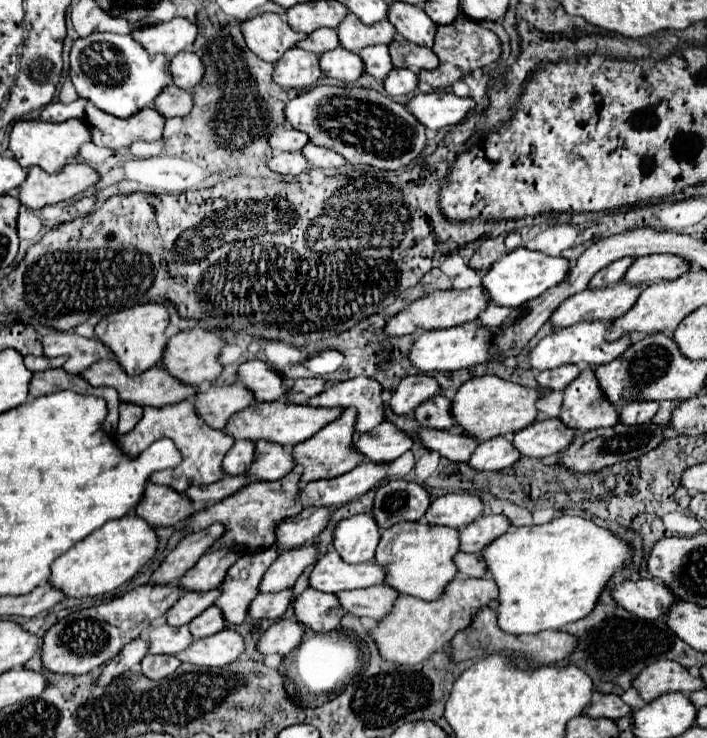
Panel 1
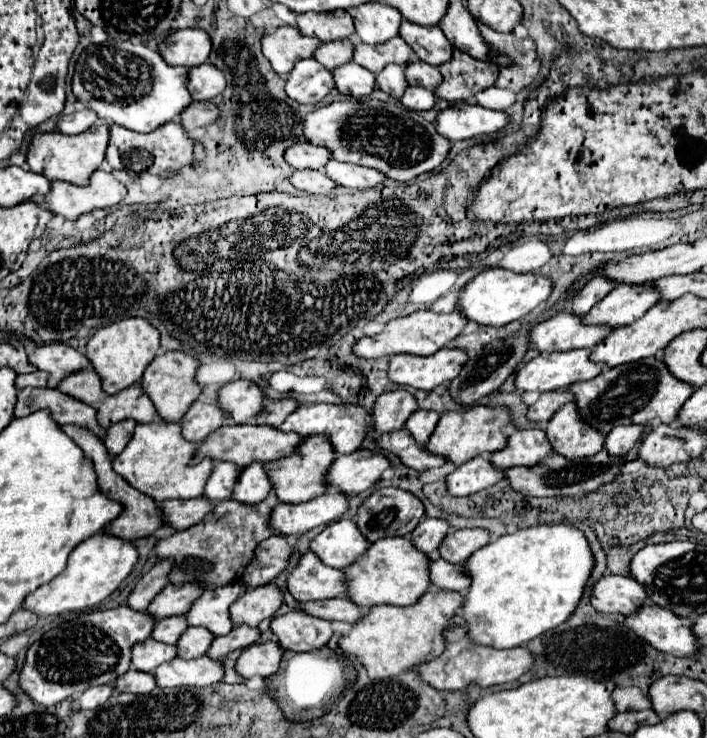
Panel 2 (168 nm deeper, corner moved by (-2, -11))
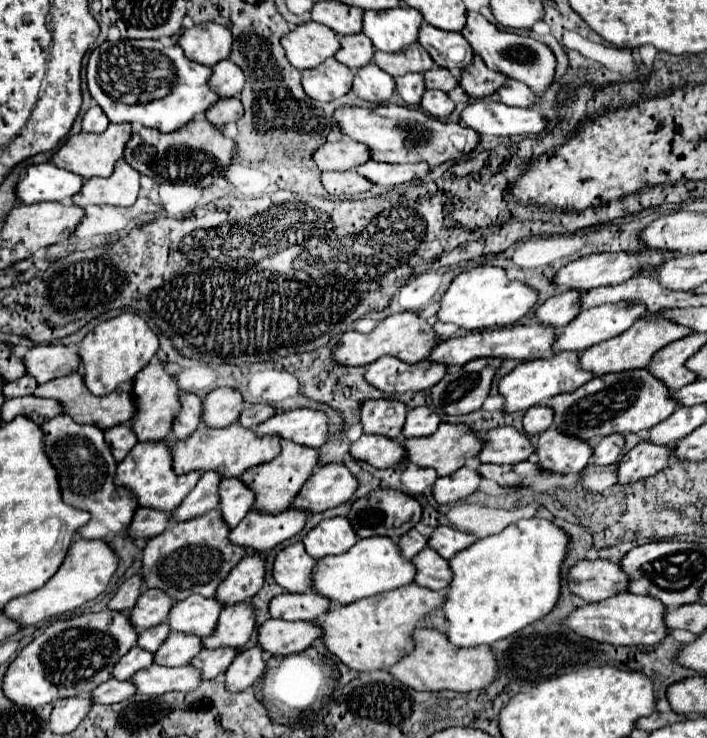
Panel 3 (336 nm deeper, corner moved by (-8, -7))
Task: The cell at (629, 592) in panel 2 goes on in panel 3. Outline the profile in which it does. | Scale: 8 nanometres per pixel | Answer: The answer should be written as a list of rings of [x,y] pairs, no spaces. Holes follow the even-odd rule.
[[[582,559],[568,569],[568,587],[572,595],[586,603],[604,601],[620,591],[626,591],[628,579],[620,567],[606,559]]]

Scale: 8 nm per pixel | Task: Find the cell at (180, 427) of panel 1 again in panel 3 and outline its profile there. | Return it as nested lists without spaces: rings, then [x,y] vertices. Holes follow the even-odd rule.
[[[138,443],[122,463],[118,463],[118,471],[114,477],[114,483],[118,487],[128,489],[136,501],[138,507],[150,507],[156,511],[172,511],[184,495],[198,483],[200,473],[192,471],[188,475],[176,475],[170,465],[170,451],[166,443]]]

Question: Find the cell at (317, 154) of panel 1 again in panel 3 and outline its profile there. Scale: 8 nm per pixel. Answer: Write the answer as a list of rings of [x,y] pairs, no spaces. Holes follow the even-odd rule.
[[[368,161],[364,167],[356,169],[360,175],[368,177],[376,185],[382,187],[396,187],[404,183],[418,183],[424,179],[432,167],[428,163],[412,163],[412,165],[390,165],[390,163],[378,163],[378,161]]]

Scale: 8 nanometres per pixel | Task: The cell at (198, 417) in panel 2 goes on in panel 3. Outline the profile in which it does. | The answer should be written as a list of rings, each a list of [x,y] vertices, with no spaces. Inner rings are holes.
[[[180,393],[180,411],[174,417],[172,433],[176,439],[186,439],[192,431],[196,431],[200,423],[200,407],[202,399],[194,393]]]

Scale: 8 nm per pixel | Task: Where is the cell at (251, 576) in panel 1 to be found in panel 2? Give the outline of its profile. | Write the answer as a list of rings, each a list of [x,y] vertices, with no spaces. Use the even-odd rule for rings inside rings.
[[[242,581],[204,591],[204,595],[200,595],[186,613],[188,625],[202,625],[210,629],[214,635],[228,635],[234,627],[230,621],[230,605],[244,591],[246,585]]]

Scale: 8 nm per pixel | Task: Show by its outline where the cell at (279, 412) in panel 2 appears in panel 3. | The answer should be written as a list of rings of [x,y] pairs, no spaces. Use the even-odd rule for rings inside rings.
[[[246,405],[244,411],[240,413],[238,423],[248,429],[256,429],[262,421],[270,419],[274,415],[274,409],[270,405]]]

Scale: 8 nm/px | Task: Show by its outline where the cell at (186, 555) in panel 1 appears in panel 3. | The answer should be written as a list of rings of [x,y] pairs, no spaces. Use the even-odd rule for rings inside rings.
[[[132,575],[130,579],[126,579],[120,585],[120,589],[116,591],[116,595],[110,599],[108,609],[112,609],[112,611],[128,611],[128,609],[132,609],[132,605],[136,603],[136,599],[140,595],[142,585],[144,585],[144,581],[140,579],[140,575]]]

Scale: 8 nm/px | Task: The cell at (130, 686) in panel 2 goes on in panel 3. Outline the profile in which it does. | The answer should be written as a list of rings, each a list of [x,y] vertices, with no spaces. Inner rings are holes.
[[[110,679],[108,683],[102,683],[100,687],[96,687],[96,689],[90,693],[90,699],[92,699],[94,705],[96,705],[96,703],[112,705],[112,703],[120,703],[120,701],[132,697],[132,695],[134,695],[132,683]]]

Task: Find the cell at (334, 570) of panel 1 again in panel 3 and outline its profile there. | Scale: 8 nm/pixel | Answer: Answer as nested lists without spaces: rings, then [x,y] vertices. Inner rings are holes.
[[[292,543],[276,553],[272,565],[274,581],[292,593],[312,591],[308,587],[308,571],[312,571],[312,563],[316,563],[306,551],[302,543]]]

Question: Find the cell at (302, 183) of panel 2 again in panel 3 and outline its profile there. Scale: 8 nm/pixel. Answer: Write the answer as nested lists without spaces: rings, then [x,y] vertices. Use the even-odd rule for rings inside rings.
[[[348,171],[348,173],[322,173],[322,183],[326,187],[326,191],[330,195],[336,197],[346,197],[346,195],[354,195],[354,193],[366,193],[372,189],[372,181],[368,181],[366,177],[358,175],[356,171]]]

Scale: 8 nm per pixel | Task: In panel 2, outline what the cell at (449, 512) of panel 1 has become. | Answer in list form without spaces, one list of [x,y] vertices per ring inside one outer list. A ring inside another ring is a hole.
[[[424,517],[418,523],[418,527],[412,531],[412,543],[424,553],[432,553],[442,545],[442,541],[448,535],[448,531],[450,531],[448,521]]]

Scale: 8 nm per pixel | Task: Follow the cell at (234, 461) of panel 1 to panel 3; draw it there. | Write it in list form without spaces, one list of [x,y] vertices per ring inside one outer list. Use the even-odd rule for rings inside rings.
[[[214,471],[202,473],[196,487],[172,511],[172,521],[182,523],[182,521],[200,517],[200,515],[216,509],[216,487],[218,487],[218,483],[220,483],[220,475],[216,475]]]

